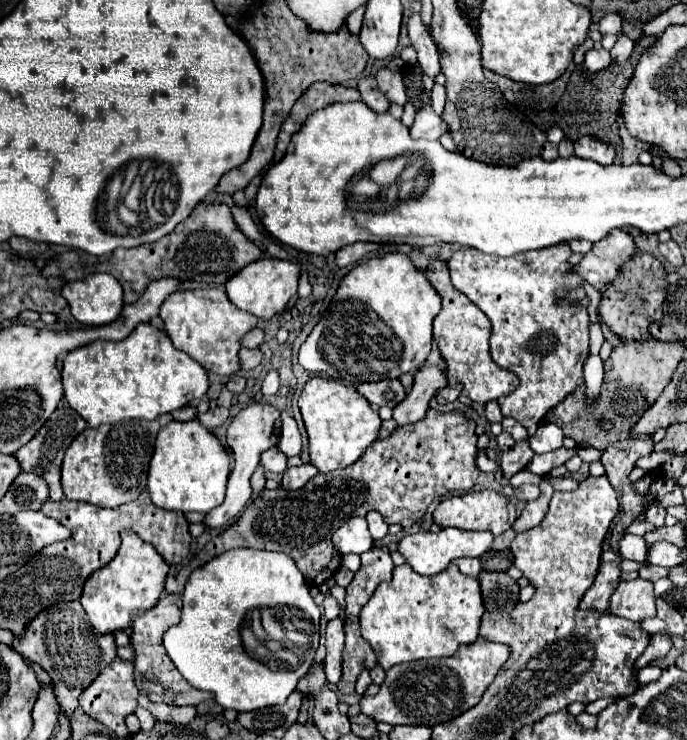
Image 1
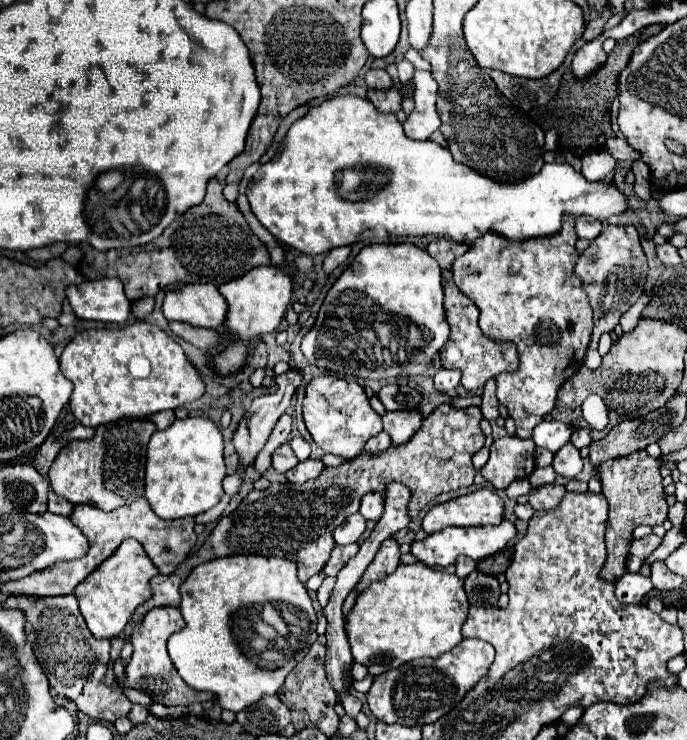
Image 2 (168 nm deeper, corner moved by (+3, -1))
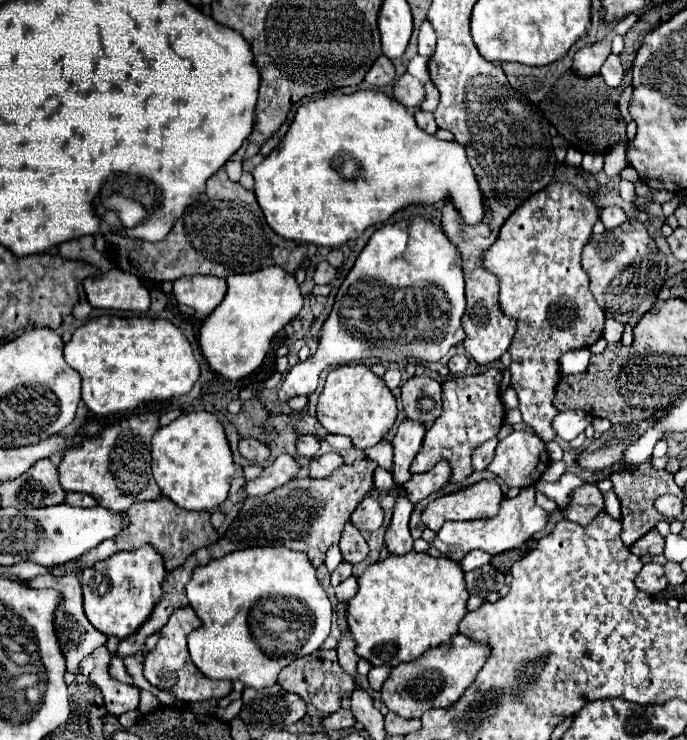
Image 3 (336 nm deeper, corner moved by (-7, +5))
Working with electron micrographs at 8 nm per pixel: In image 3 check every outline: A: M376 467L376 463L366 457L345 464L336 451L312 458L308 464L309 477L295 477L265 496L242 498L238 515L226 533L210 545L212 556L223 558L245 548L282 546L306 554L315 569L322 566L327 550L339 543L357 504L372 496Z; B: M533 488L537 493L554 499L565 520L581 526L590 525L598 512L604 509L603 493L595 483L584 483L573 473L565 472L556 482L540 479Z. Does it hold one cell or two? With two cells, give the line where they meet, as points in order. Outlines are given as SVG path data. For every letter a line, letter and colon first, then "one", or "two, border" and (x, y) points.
A: two, border (343, 463), (324, 477), (309, 477)
B: two, border (583, 482), (568, 496), (568, 501), (558, 508)

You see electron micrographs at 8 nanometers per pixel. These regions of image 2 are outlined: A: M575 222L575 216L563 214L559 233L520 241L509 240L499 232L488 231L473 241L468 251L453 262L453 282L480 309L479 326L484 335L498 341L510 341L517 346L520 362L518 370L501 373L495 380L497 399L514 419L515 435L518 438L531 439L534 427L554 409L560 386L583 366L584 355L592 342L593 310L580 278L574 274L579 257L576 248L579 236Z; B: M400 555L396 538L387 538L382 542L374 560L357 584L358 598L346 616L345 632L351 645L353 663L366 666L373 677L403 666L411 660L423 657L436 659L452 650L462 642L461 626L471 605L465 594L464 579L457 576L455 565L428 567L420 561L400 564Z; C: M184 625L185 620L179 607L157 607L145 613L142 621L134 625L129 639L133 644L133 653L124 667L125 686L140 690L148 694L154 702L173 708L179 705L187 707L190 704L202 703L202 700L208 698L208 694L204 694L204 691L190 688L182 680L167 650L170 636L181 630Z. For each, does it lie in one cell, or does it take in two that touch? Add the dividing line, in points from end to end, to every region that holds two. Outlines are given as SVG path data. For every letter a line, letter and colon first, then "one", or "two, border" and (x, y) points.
A: one
B: two, border (400, 564), (392, 573), (389, 573), (382, 579), (372, 581), (359, 592)
C: one

